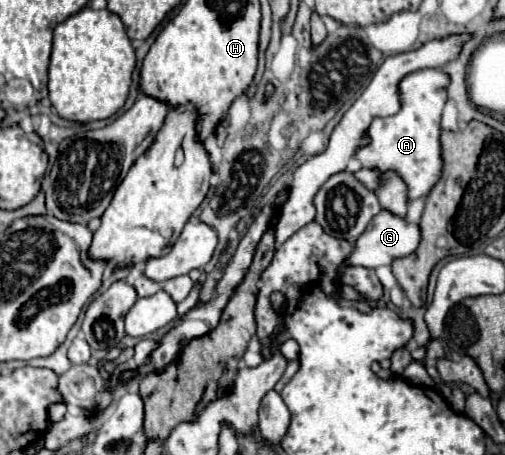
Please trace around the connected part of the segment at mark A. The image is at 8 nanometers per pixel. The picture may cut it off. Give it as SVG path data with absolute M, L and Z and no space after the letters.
M421 69L411 75L407 75L401 85L401 101L403 107L397 115L375 119L369 127L371 145L361 147L357 151L357 159L361 161L361 171L357 171L357 179L361 179L369 189L377 191L379 171L395 171L399 173L407 187L409 187L409 199L417 199L423 193L429 193L431 187L437 183L441 173L441 147L439 147L439 135L441 135L441 113L447 103L447 87L451 83L451 77L441 69Z

